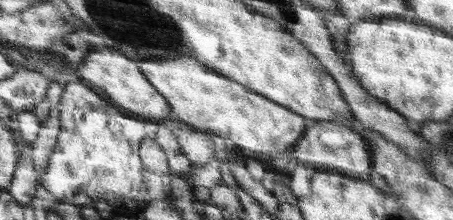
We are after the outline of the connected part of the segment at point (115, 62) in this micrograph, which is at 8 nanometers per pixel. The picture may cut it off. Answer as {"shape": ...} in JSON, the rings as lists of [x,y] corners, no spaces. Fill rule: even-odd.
{"shape":[[[94,46],[84,58],[84,62],[78,66],[78,74],[88,80],[90,84],[98,86],[102,92],[106,92],[114,102],[124,106],[122,110],[130,115],[153,123],[172,122],[172,105],[154,88],[153,83],[141,72],[138,62],[129,57],[114,52],[104,46]]]}

